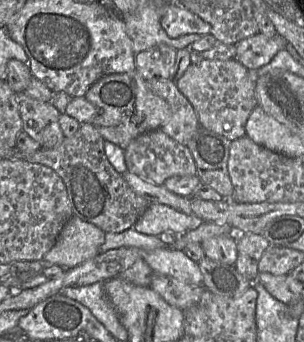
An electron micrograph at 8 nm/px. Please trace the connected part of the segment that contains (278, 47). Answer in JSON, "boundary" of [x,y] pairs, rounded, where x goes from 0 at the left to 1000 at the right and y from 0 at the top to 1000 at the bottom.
{"boundary":[[[845,96],[776,126],[773,173],[816,205],[845,205],[885,184],[918,149],[934,146],[944,129],[944,117],[914,99],[878,108]]]}

